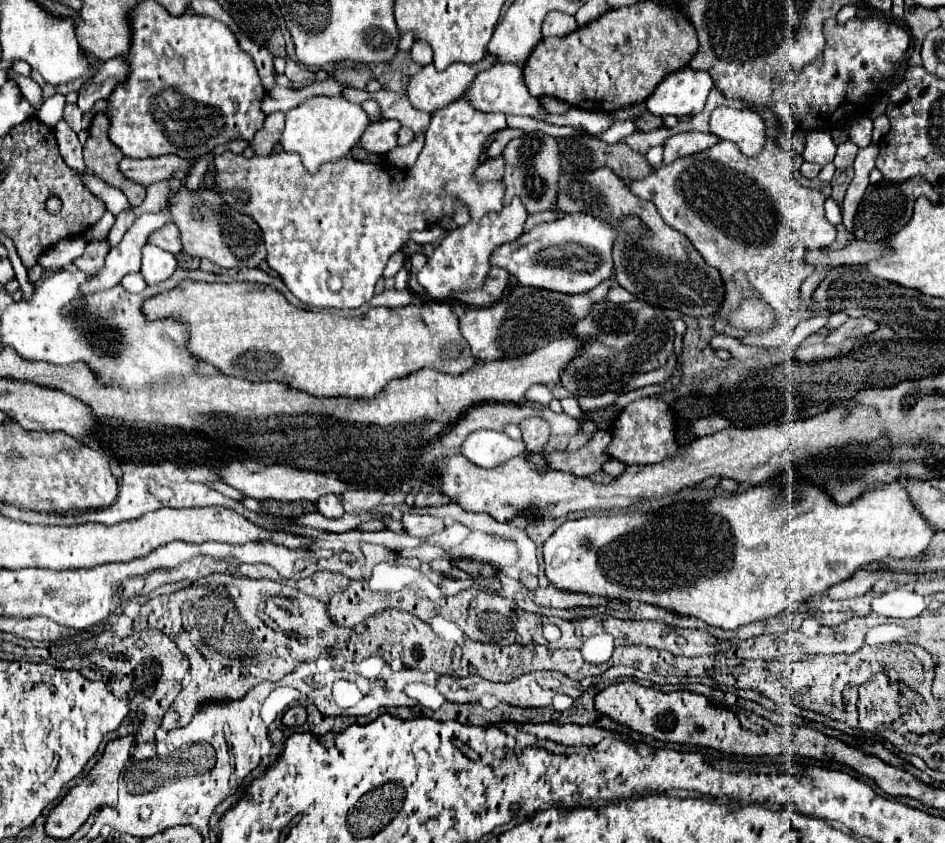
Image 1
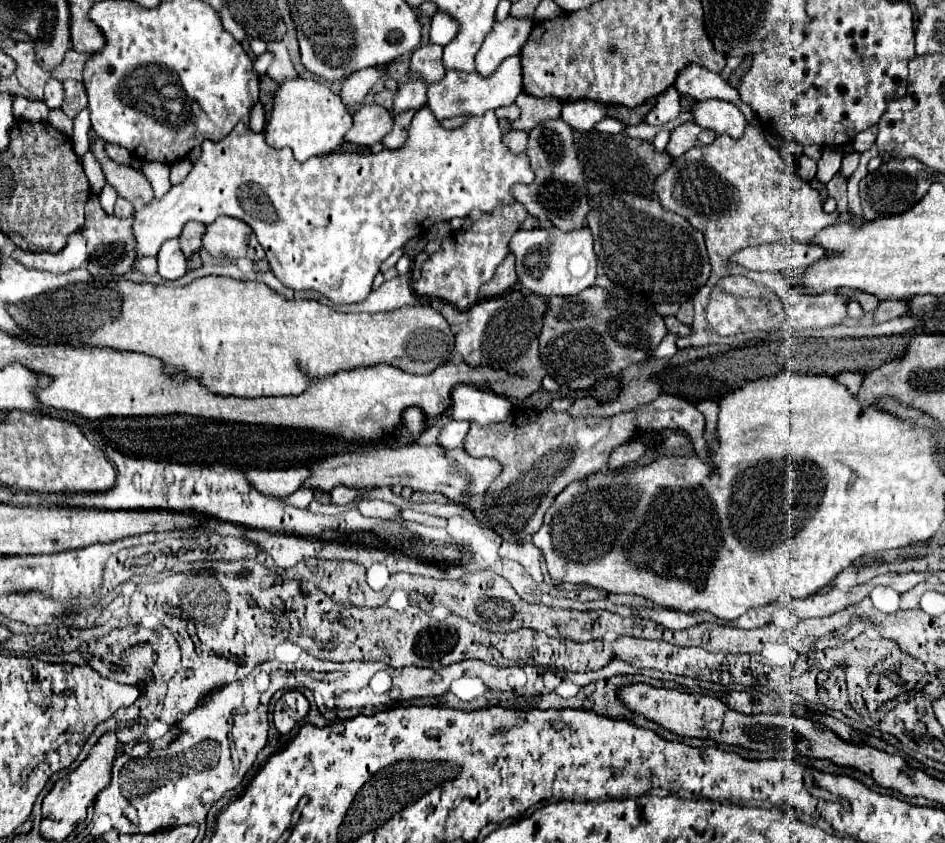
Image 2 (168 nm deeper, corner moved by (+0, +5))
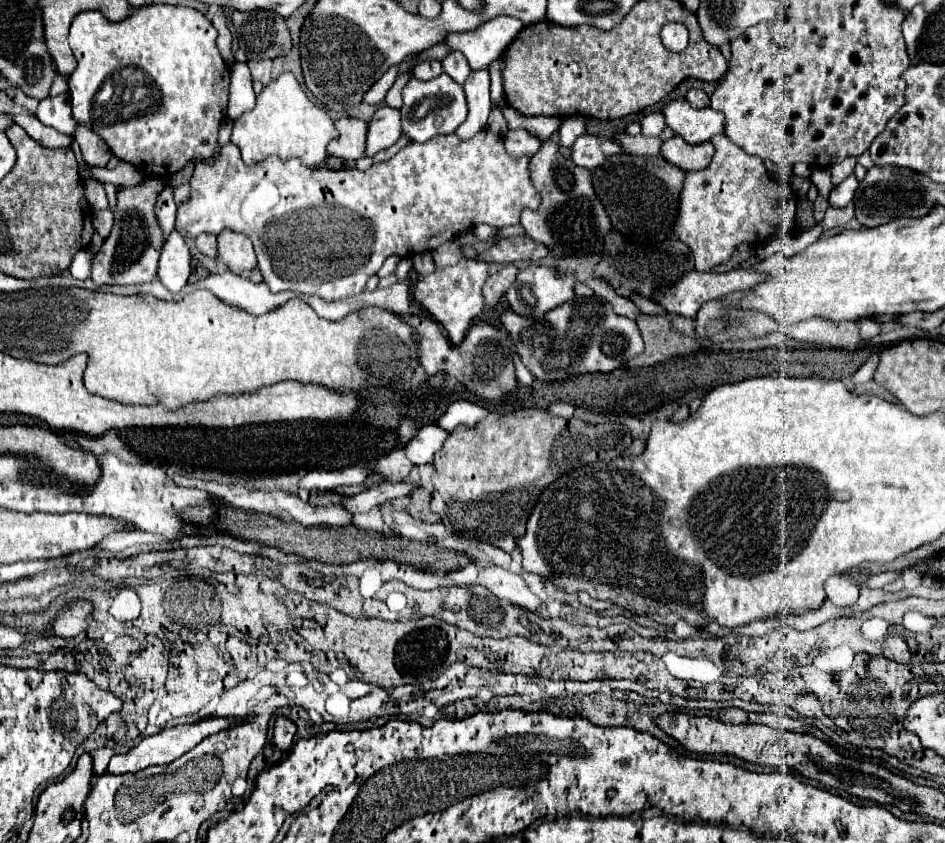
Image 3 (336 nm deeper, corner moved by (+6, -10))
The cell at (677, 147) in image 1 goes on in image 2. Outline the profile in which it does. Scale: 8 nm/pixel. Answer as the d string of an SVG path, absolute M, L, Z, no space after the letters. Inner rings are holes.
M686 122L686 124L680 124L680 126L676 126L672 130L672 136L670 136L670 142L666 146L666 152L672 158L678 158L678 156L682 156L684 152L688 152L694 146L712 144L714 138L716 138L716 134L712 130L700 128L694 122Z

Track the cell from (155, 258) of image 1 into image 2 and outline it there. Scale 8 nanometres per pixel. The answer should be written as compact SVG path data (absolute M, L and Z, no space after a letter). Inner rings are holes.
M178 238L166 240L158 252L158 274L166 280L178 280L186 274L186 256L180 250Z

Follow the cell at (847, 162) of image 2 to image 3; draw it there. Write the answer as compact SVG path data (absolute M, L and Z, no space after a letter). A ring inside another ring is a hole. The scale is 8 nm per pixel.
M814 167L810 181L818 187L818 191L820 191L822 197L828 197L828 195L832 193L832 189L834 189L832 177L830 177L830 169L828 169L828 167Z

